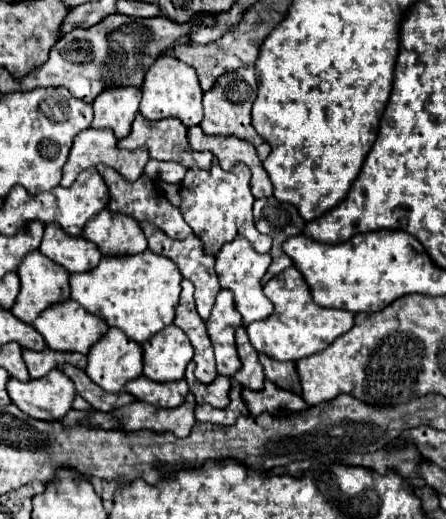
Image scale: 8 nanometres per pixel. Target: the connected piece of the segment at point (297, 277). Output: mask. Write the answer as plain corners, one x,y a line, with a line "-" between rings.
292,266
286,268
286,272
274,276
266,286
276,286
272,292
266,292
266,298
274,302
274,314
266,320
252,322
246,326
246,332
250,336
250,344
258,354
266,354
280,362
296,362
300,358
306,358
310,354
322,352
328,348
338,336
348,332
354,326
354,314
348,310
332,310
318,306
310,290
302,278
302,274

